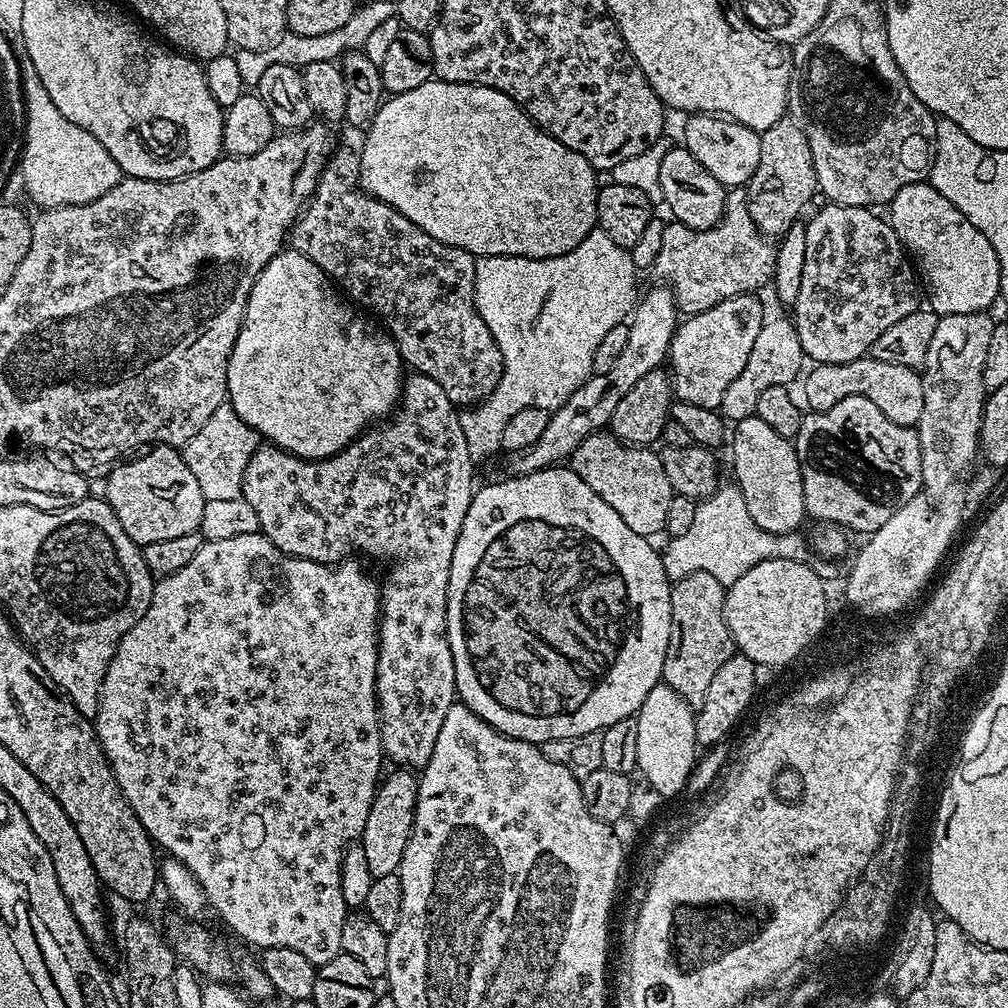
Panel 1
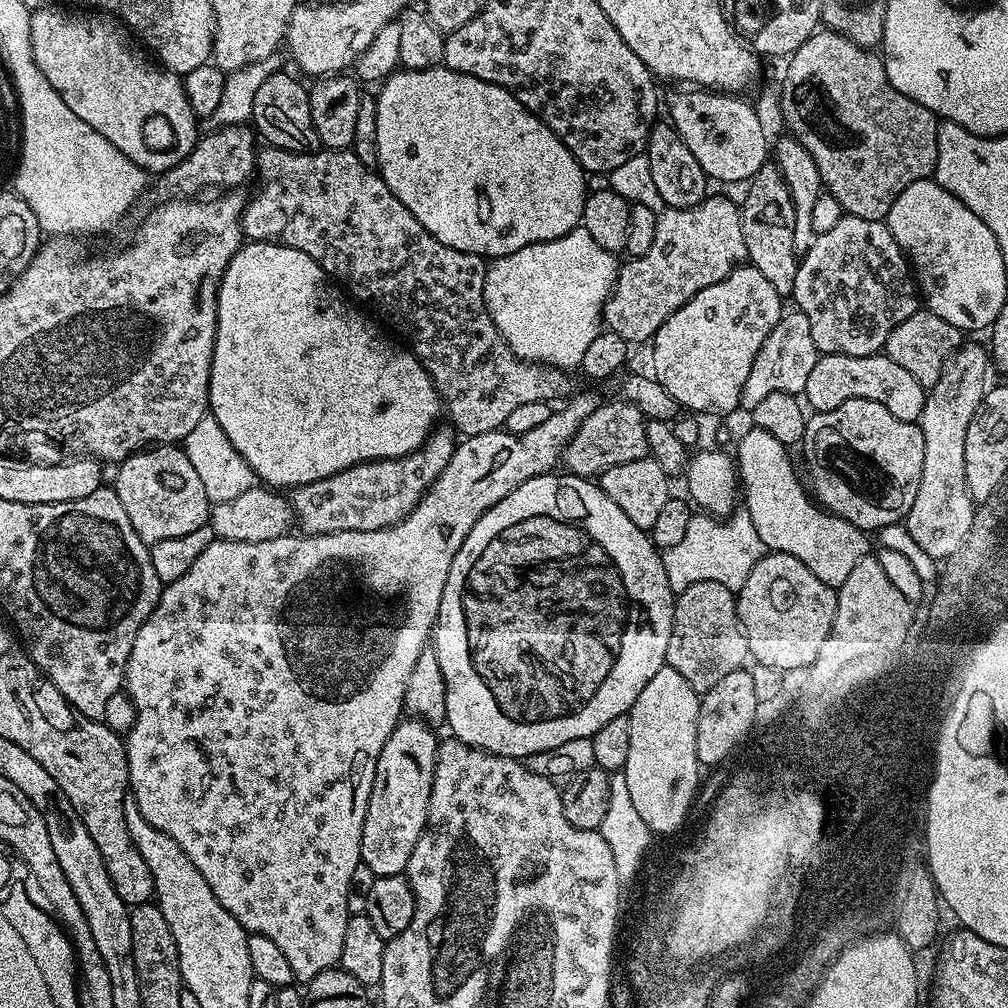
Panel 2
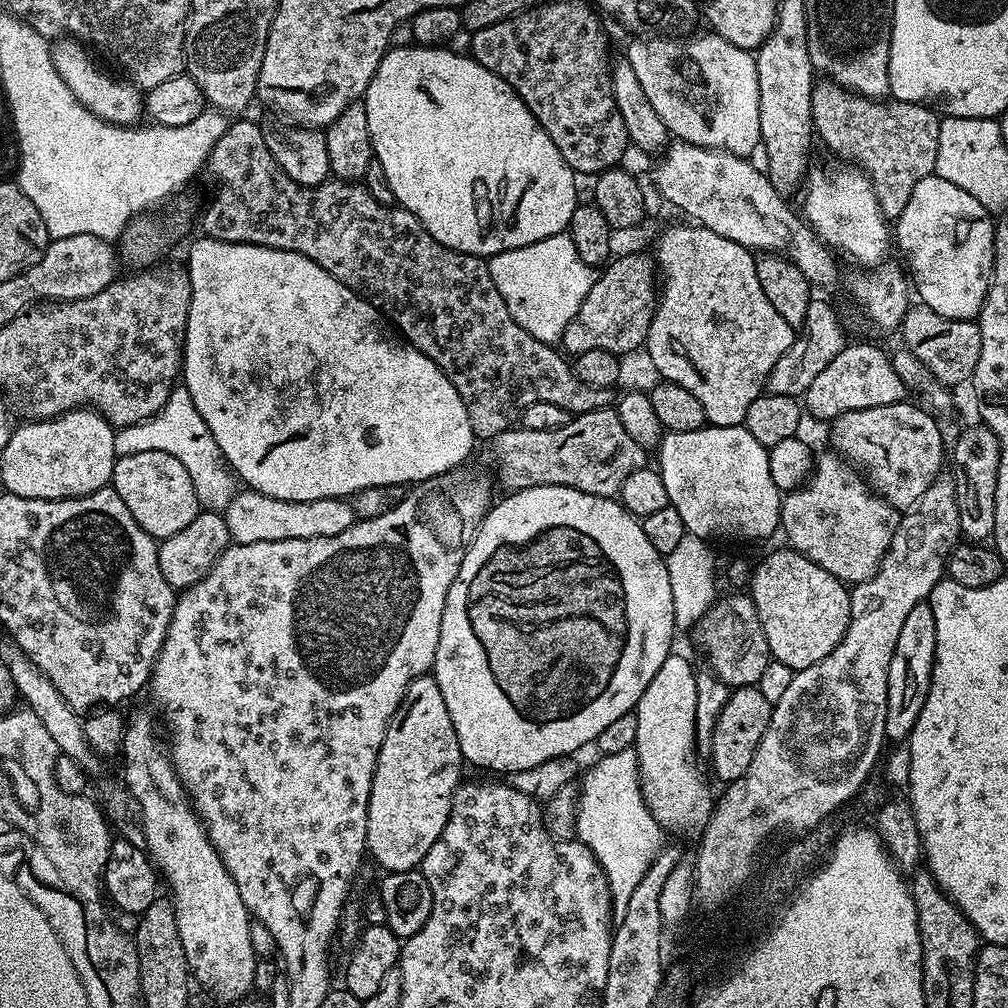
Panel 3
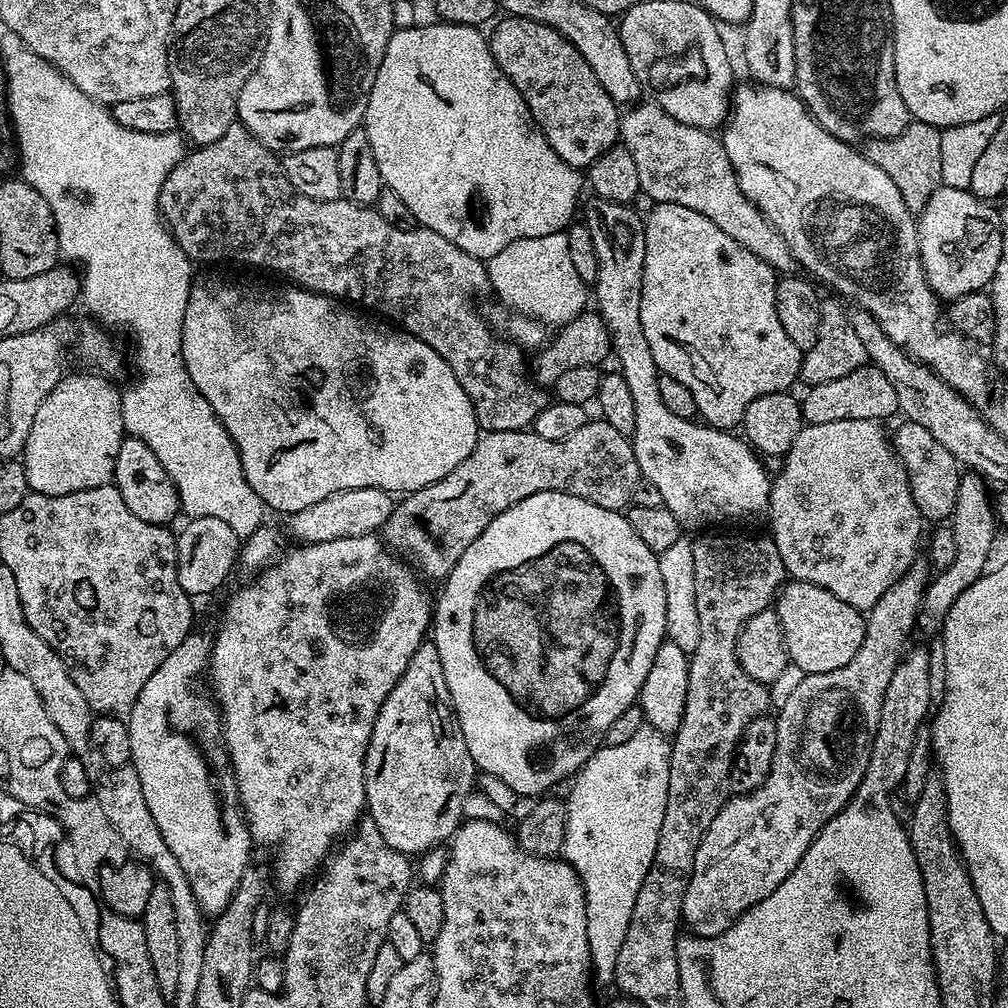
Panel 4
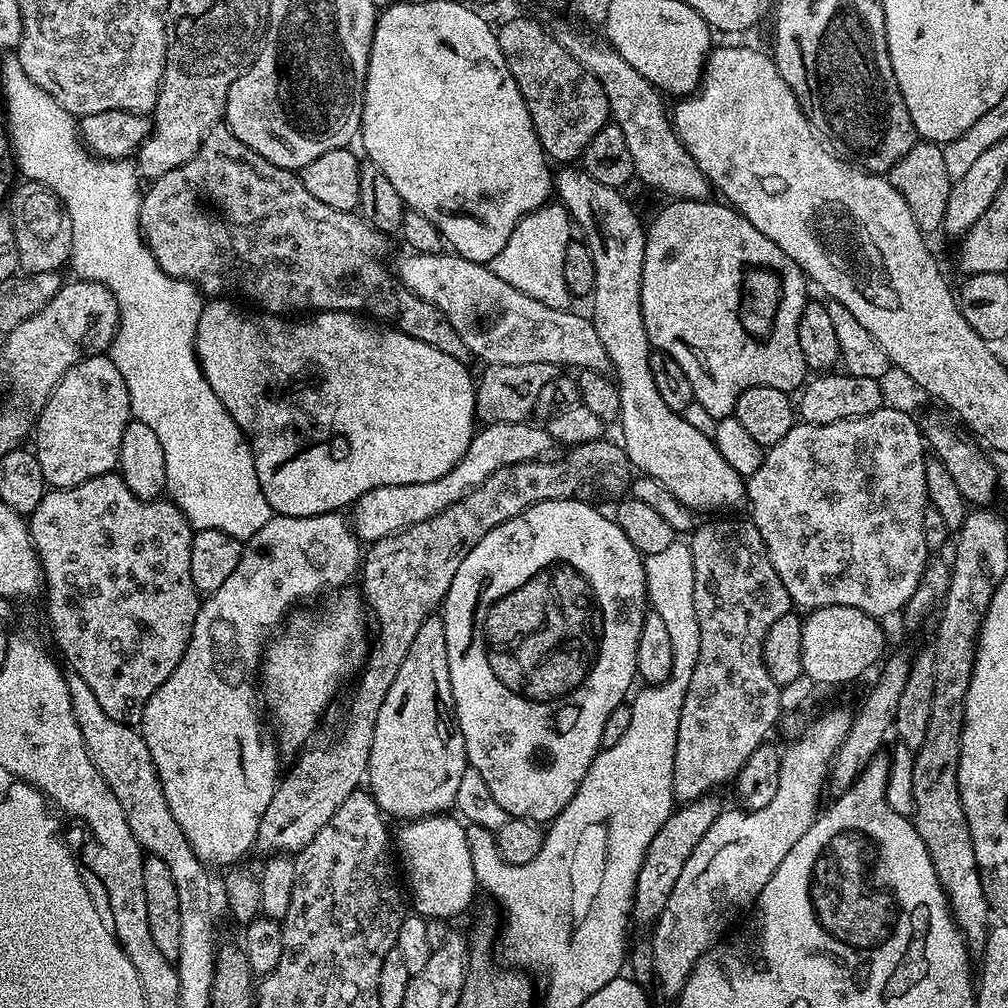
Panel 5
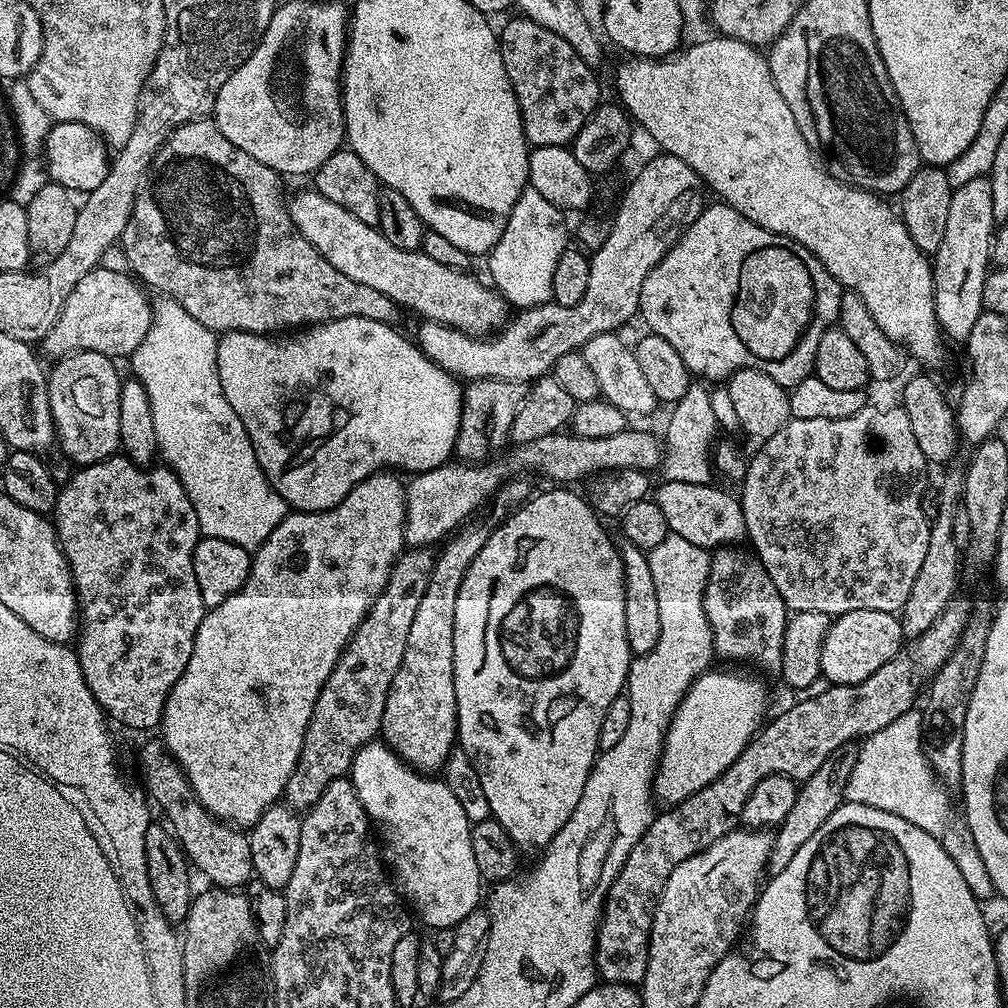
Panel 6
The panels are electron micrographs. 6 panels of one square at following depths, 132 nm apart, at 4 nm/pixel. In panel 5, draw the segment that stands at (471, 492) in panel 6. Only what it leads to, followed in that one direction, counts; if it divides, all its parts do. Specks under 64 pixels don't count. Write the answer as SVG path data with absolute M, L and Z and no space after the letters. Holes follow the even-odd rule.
M492 422L479 432L480 429L467 441L469 444L464 457L445 476L424 478L418 484L406 486L378 486L358 497L350 508L350 513L352 512L350 528L357 541L381 540L392 532L400 532L411 524L430 518L447 508L453 501L460 499L463 493L482 483L491 472L496 471L505 462L539 457L547 453L544 451L554 444L547 431L543 427L535 428L532 422L518 424Z

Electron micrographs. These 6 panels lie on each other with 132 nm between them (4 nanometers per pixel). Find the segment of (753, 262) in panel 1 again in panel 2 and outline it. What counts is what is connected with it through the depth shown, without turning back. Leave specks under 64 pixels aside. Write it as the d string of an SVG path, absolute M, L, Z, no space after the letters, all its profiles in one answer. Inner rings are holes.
M705 195L700 204L692 208L665 207L656 217L656 229L654 230L654 242L650 250L641 256L633 256L625 259L619 265L616 273L616 281L612 287L612 293L604 304L602 324L605 329L618 334L629 345L636 346L643 342L651 341L652 337L698 290L706 290L706 286L714 286L714 282L720 282L732 273L733 268L745 263L748 258L746 242L742 238L740 229L740 208L732 200L724 196Z

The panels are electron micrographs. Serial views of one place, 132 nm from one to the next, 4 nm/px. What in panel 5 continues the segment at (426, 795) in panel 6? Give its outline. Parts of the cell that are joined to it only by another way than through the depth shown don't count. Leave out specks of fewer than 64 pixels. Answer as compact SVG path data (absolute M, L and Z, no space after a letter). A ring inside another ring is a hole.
M437 814L409 823L396 841L414 898L413 911L425 918L453 918L469 904L476 892L477 879L467 829L450 817Z

